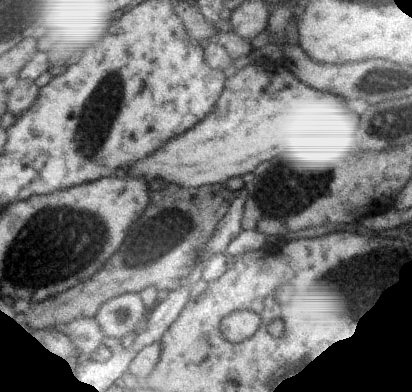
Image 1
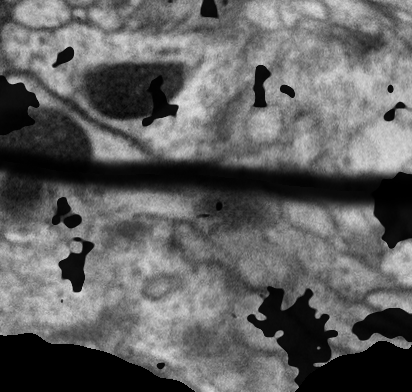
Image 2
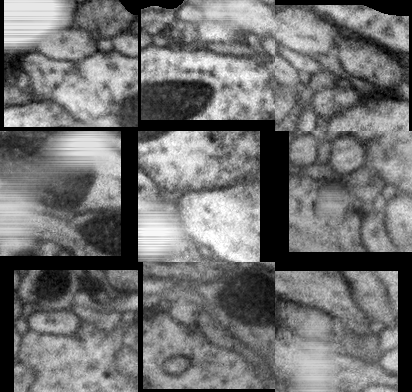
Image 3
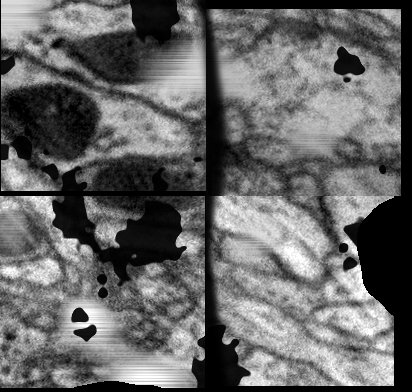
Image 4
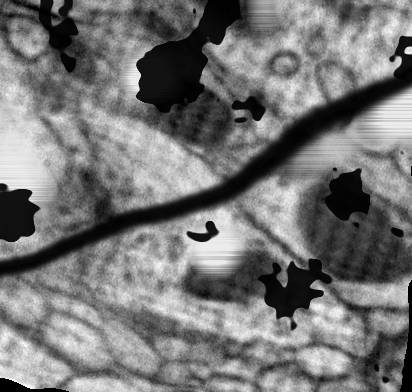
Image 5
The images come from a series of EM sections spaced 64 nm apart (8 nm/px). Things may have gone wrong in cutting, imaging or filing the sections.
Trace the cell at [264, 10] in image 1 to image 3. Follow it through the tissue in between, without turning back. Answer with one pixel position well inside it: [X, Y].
[348, 153]

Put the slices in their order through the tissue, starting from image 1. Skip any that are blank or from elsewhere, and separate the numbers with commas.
1, 5, 3, 2, 4

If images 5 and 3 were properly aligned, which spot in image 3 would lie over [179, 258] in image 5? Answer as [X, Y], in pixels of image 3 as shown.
[223, 109]

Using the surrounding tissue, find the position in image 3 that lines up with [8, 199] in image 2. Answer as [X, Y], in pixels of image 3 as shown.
[37, 295]

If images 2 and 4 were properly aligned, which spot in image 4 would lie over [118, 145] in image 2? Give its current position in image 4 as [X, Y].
[129, 108]

